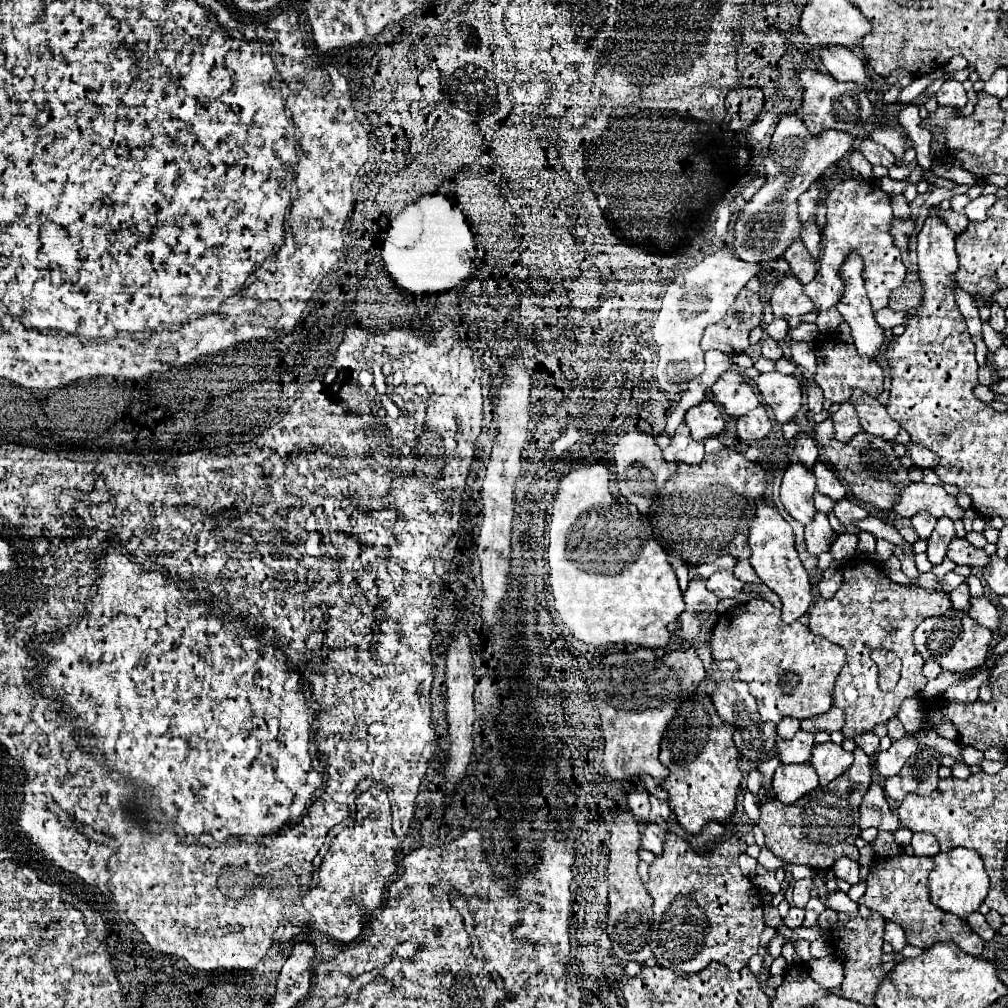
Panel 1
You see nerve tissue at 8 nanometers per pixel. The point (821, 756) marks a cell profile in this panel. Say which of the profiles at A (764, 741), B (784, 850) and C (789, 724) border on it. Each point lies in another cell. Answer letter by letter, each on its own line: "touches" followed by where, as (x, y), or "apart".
A: apart
B: touches (842, 773)
C: apart

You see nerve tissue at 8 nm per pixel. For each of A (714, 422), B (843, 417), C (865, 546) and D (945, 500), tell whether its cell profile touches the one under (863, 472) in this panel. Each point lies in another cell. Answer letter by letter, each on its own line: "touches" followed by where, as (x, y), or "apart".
A: apart
B: touches (839, 438)
C: apart
D: touches (900, 493)

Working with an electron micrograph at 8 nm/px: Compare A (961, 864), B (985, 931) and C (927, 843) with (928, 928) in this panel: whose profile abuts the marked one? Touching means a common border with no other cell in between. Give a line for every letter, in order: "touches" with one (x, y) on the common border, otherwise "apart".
A: touches (935, 904)
B: touches (974, 931)
C: touches (920, 856)

